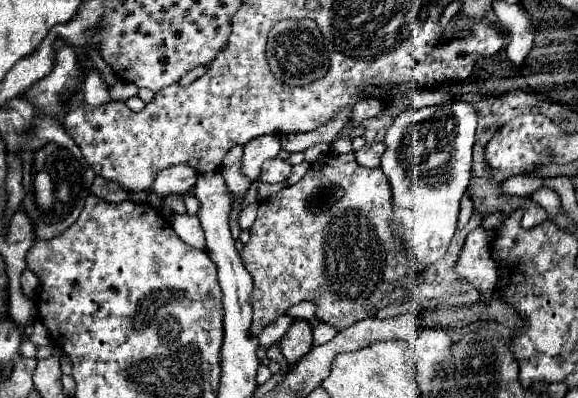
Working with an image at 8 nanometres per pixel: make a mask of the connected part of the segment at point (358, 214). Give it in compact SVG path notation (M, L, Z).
M331 153L321 155L315 163L311 163L311 169L307 171L307 175L299 183L289 185L289 187L281 189L277 195L263 199L259 203L257 219L251 225L249 233L251 233L251 239L249 239L249 243L243 245L241 259L243 259L245 267L249 269L249 273L253 277L253 335L259 335L261 329L267 323L271 323L273 319L277 319L279 315L285 315L285 309L289 305L301 303L305 299L311 299L311 301L317 303L317 317L321 321L331 323L337 329L343 329L343 327L353 325L359 319L371 317L377 309L381 309L385 305L391 305L395 299L407 297L409 289L417 285L417 275L415 275L417 267L415 267L415 263L409 257L405 259L405 253L401 251L403 247L401 247L399 239L395 237L395 233L391 229L391 187L389 187L389 181L385 179L385 173L381 169L365 169L365 167L361 167L355 161L353 153L347 153L347 155L331 155Z

